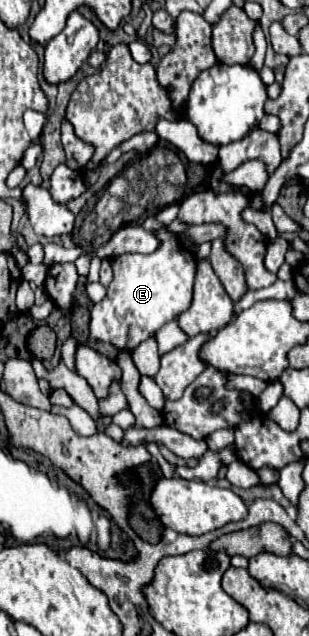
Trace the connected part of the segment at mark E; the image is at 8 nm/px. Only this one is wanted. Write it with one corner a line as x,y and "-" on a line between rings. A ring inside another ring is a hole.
159,230
157,236
163,244
153,254
121,254
111,258
115,276
107,286
107,296
91,310
89,334
95,340
131,352
139,342
155,336
161,326
175,320
191,306
197,258
167,230

